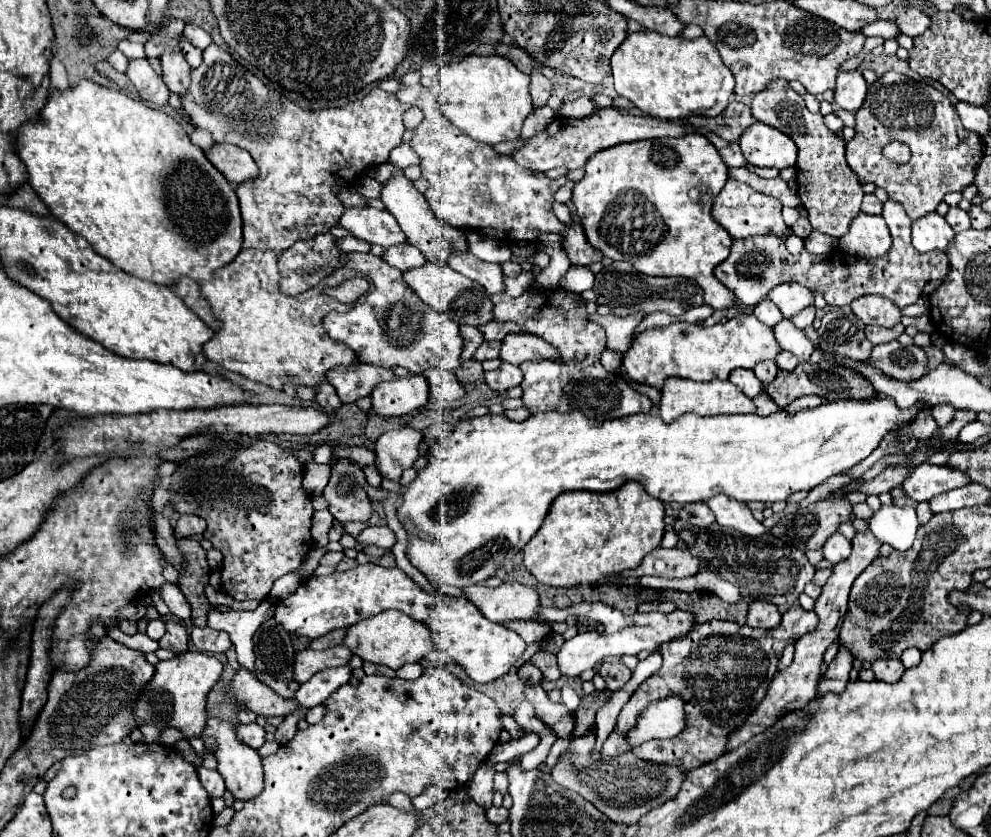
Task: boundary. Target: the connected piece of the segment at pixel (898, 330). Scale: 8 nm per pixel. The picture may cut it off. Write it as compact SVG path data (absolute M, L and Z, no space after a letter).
M898 323L898 325L890 327L890 329L886 329L886 327L872 327L872 325L870 325L870 327L864 329L864 333L866 333L866 337L872 341L872 345L890 343L890 341L898 339L898 337L904 333L904 325Z

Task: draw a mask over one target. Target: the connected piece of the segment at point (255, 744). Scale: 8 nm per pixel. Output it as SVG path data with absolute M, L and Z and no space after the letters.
M248 723L248 725L238 725L236 729L238 733L238 739L244 743L244 745L250 745L252 749L260 749L264 745L264 729L258 725L258 723Z

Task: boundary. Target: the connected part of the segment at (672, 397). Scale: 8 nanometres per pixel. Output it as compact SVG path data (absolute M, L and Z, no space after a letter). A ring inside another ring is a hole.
M670 377L664 383L662 389L662 401L660 401L660 417L666 423L672 423L684 413L698 413L698 415L732 415L732 413L756 413L756 405L750 397L746 397L738 387L734 387L730 381L708 381L708 383L696 383L690 379L678 379Z

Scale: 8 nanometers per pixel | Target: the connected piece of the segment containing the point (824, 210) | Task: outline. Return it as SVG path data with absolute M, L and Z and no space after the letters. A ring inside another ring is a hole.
M774 81L768 85L768 89L756 93L752 99L752 115L796 141L796 181L802 207L808 211L808 219L816 231L840 239L848 231L850 221L854 221L854 217L860 213L864 195L856 173L848 167L844 157L846 141L824 125L820 113L810 113L804 105L804 99L792 91L786 81Z

